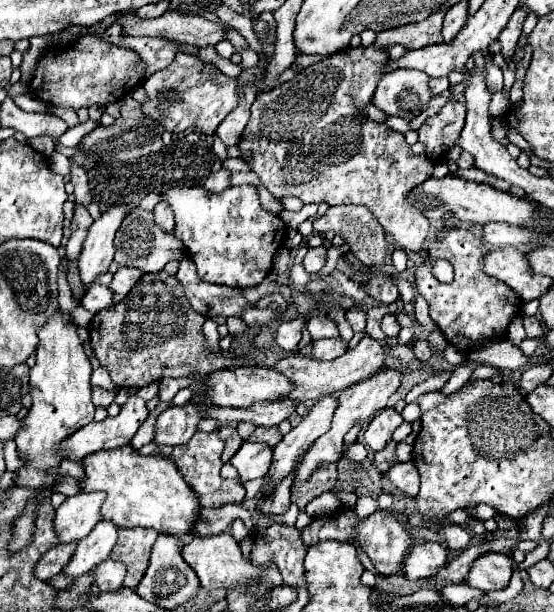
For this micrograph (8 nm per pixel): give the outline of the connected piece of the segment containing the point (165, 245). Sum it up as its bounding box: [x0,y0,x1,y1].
[115,209,185,273]

